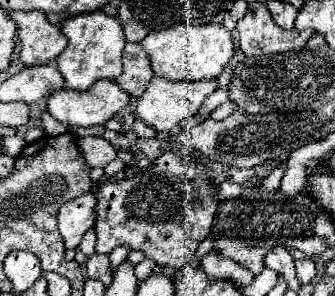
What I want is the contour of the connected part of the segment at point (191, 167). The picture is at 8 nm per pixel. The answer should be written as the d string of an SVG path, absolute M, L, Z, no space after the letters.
M185 148L163 150L157 160L143 172L123 178L119 182L103 182L95 192L95 232L97 232L97 254L109 254L117 246L127 246L131 250L139 250L145 258L151 258L159 266L183 268L191 256L195 254L201 240L207 238L215 208L217 208L217 182L207 174L207 160L193 152L185 152Z

